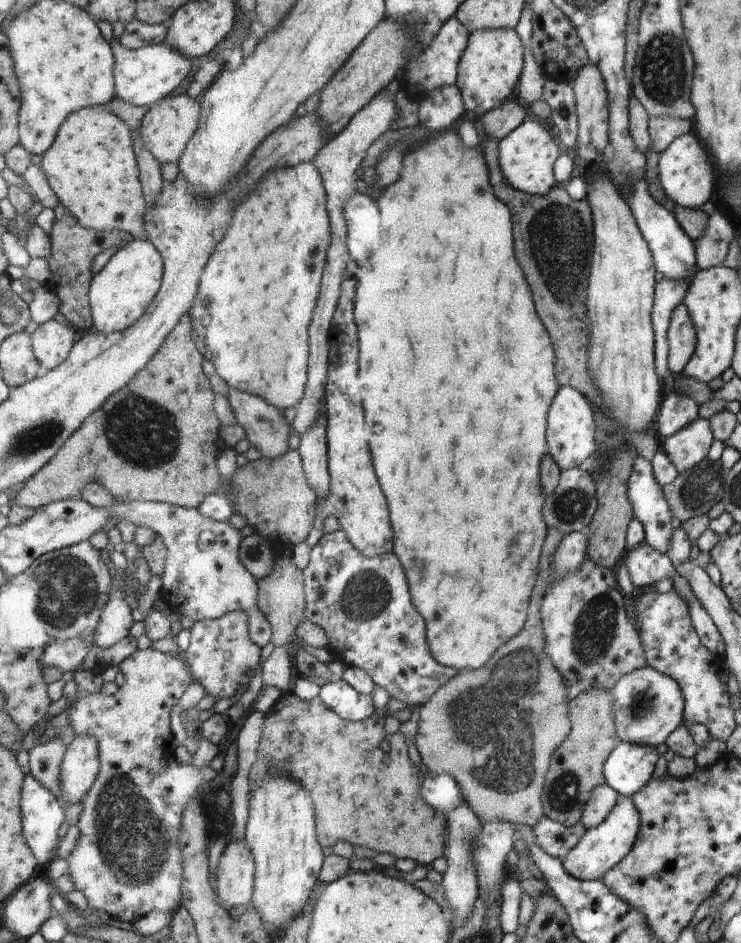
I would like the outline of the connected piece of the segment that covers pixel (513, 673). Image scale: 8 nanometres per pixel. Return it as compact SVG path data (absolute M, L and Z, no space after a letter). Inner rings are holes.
M547 528L546 538L544 540L544 546L542 546L542 562L538 566L538 578L536 578L536 584L534 584L534 590L532 590L532 596L530 596L530 602L528 604L528 620L524 625L522 632L518 633L512 640L508 641L506 645L502 645L496 650L491 660L480 669L462 668L458 671L458 676L452 677L442 688L438 690L431 698L431 700L424 706L421 706L420 723L418 729L418 736L416 742L417 748L421 754L422 767L427 771L430 771L433 775L440 773L448 773L452 778L456 779L460 790L462 790L462 796L468 803L468 806L474 811L474 814L478 817L478 820L482 824L484 822L490 822L493 820L504 822L517 822L518 824L528 825L531 827L538 824L540 818L545 816L544 810L542 810L542 782L544 782L544 776L548 772L548 764L554 750L566 740L572 724L570 724L570 718L566 716L566 700L568 698L562 698L566 696L566 688L562 684L562 674L560 674L558 668L551 660L551 656L547 654L547 636L543 632L543 618L542 618L542 602L546 596L547 589L551 585L554 576L552 576L552 558L558 550L558 544L562 542L564 538L564 532L556 530L556 528Z

